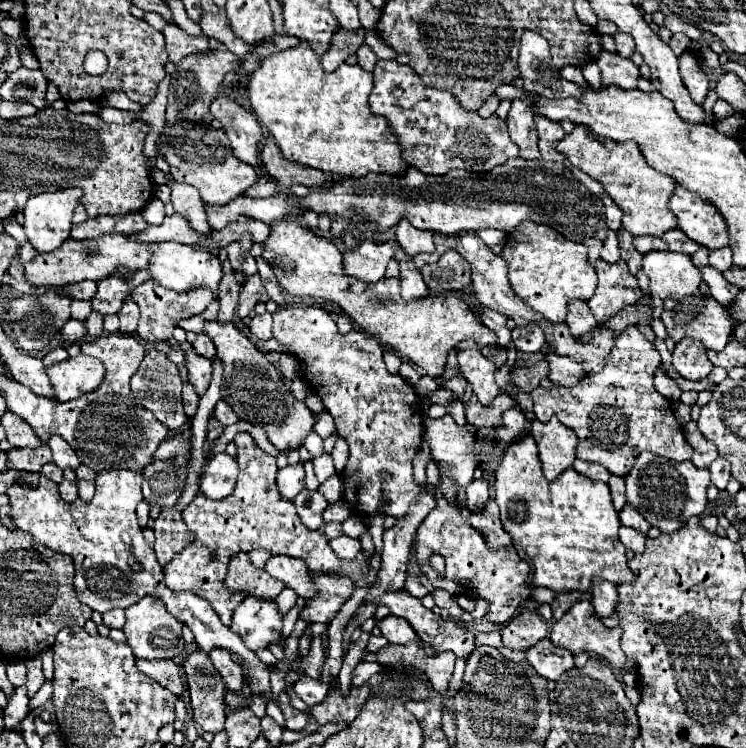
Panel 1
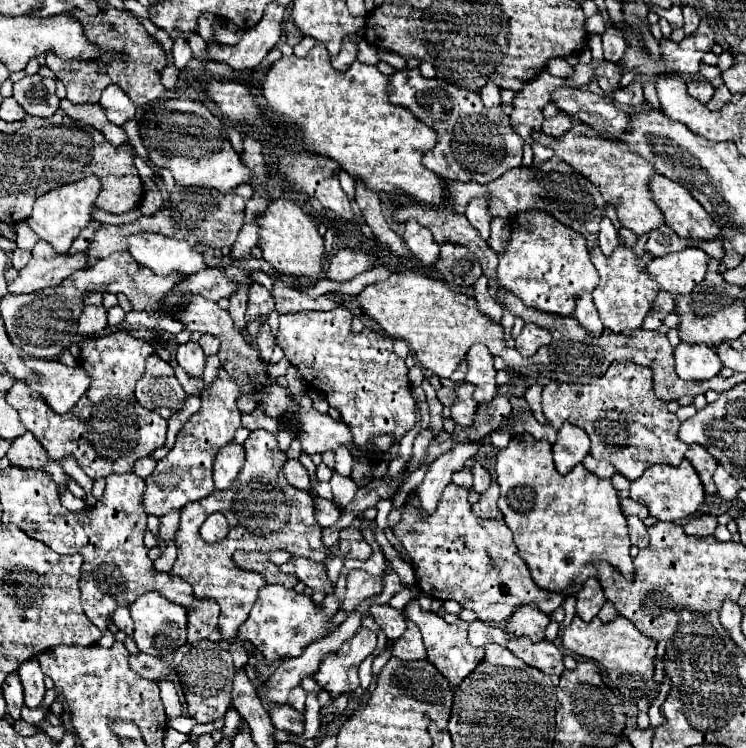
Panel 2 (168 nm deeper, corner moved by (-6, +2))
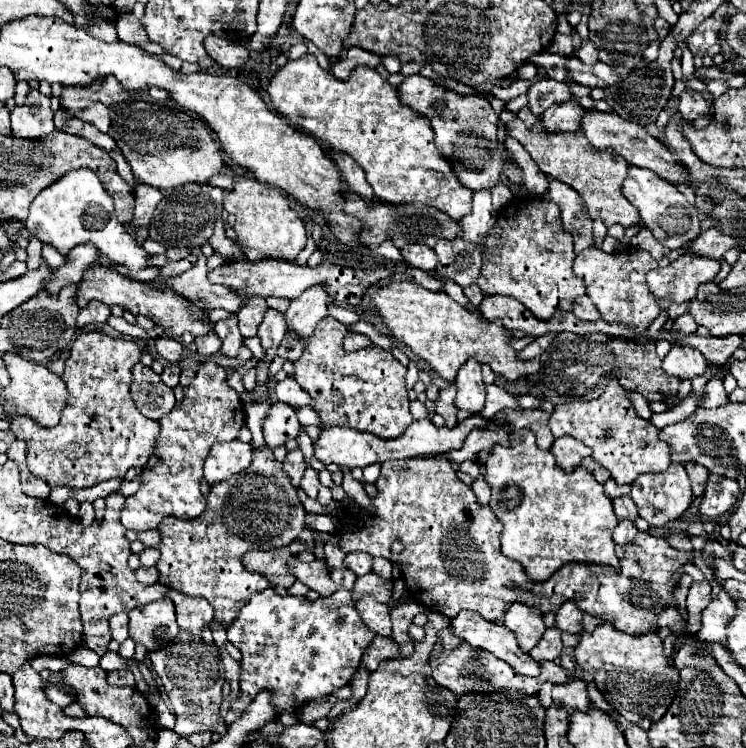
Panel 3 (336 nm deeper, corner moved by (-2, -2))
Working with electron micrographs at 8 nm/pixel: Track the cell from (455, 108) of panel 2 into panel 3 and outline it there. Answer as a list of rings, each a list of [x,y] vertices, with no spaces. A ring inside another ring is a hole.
[[[420,74],[406,76],[398,86],[398,94],[402,104],[414,108],[414,112],[430,120],[436,136],[434,142],[454,168],[454,174],[462,186],[478,192],[482,188],[494,188],[502,180],[502,166],[510,160],[510,154],[504,142],[496,138],[500,118],[484,96],[462,96],[454,90],[434,84]]]

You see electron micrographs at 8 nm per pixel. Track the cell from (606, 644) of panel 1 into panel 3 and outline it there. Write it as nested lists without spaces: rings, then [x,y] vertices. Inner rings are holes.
[[[602,622],[594,632],[582,632],[574,648],[574,658],[578,666],[594,678],[608,704],[628,722],[638,722],[640,718],[650,718],[652,722],[660,720],[678,688],[678,670],[668,664],[662,652],[662,640],[656,632],[630,636]]]

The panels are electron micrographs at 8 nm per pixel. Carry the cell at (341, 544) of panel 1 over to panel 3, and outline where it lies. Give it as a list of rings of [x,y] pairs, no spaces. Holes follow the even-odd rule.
[[[348,552],[344,558],[344,566],[356,572],[358,576],[368,574],[372,570],[372,556],[366,552]]]

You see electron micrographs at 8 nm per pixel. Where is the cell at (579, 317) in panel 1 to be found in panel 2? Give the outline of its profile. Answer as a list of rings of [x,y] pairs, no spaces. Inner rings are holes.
[[[582,294],[578,300],[576,300],[576,310],[574,310],[574,318],[580,322],[580,326],[592,334],[594,338],[598,338],[604,330],[602,322],[600,322],[600,316],[598,316],[598,310],[594,306],[594,300],[592,300],[592,294]]]

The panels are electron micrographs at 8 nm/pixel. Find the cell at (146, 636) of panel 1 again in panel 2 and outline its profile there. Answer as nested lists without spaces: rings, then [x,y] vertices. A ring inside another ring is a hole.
[[[158,592],[142,594],[134,602],[134,606],[130,606],[130,614],[132,614],[132,620],[136,624],[134,640],[136,640],[136,646],[140,652],[170,660],[174,656],[174,652],[182,644],[186,644],[186,608],[166,600]]]

